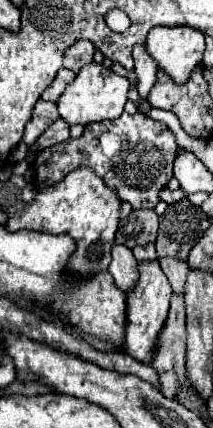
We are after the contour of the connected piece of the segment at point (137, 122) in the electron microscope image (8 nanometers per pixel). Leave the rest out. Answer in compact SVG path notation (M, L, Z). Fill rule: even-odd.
M124 112L116 120L88 124L80 138L70 138L68 142L60 142L52 148L38 152L34 162L36 186L38 190L44 190L60 182L68 172L80 166L88 166L100 178L104 178L110 188L116 188L120 200L130 202L132 208L154 208L160 200L158 192L172 178L172 164L176 152L176 138L166 124L138 112Z

